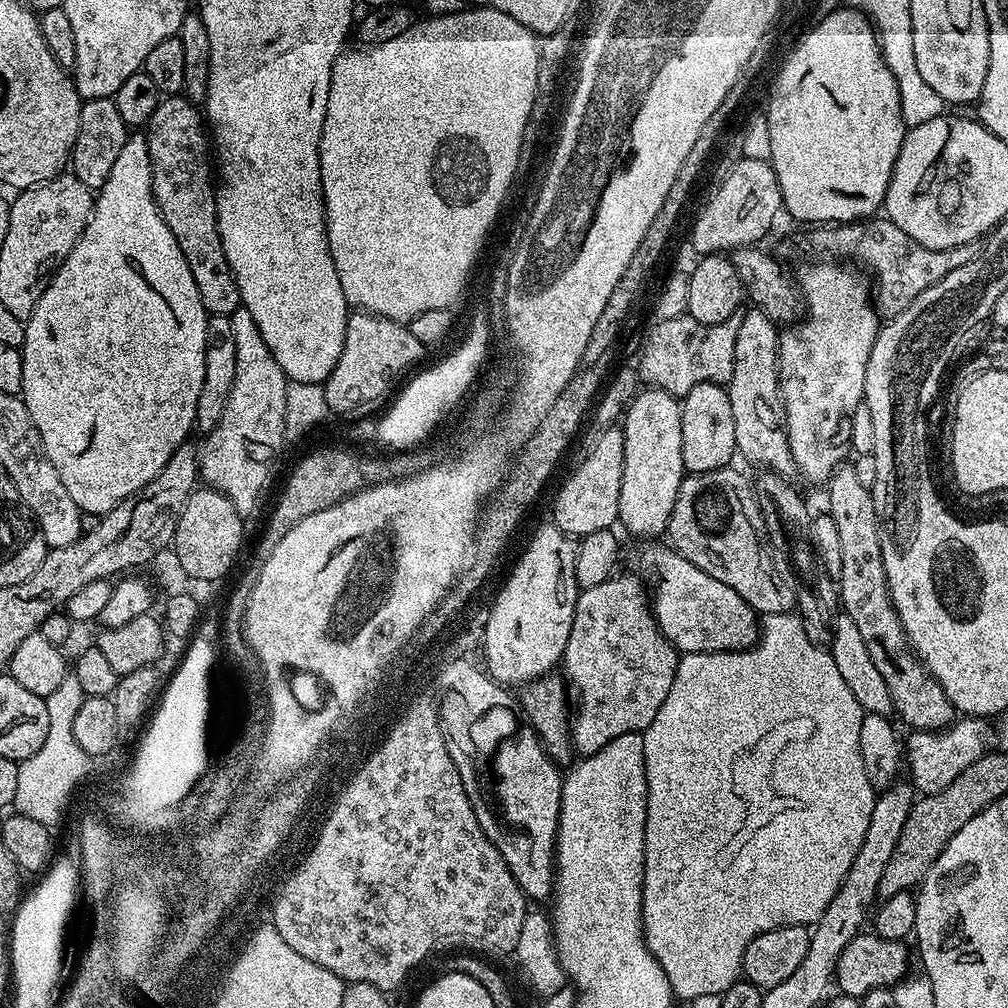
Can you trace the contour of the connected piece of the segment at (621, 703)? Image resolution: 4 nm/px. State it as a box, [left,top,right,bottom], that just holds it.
[562,575,680,757]

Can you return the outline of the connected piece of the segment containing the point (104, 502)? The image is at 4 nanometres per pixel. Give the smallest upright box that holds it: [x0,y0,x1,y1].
[22,134,209,514]

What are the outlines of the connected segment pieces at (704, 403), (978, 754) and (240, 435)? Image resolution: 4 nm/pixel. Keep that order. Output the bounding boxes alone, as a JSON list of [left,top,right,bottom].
[[679,384,737,473],[902,718,990,796],[200,307,290,514]]

